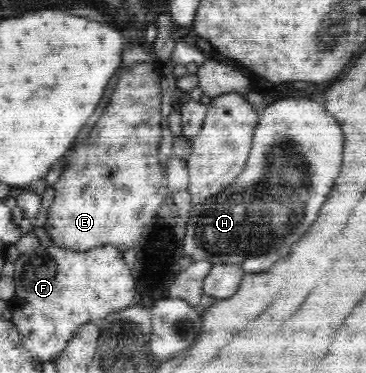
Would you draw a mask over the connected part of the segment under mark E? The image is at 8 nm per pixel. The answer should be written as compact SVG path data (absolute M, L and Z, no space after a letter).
M141 62L130 66L126 72L122 72L112 96L110 96L110 102L108 106L104 108L102 116L98 118L98 124L92 126L90 134L78 142L78 146L74 146L66 156L64 156L64 170L62 170L62 178L58 178L54 188L54 198L52 204L48 209L48 215L46 218L45 229L54 245L60 248L68 248L78 250L78 252L84 252L84 250L90 250L94 247L102 247L105 245L112 245L118 250L128 250L128 248L134 248L134 242L138 242L144 234L146 234L147 228L152 222L152 218L156 217L156 210L160 208L165 200L168 200L171 195L169 189L168 179L166 178L167 169L160 164L160 146L162 146L162 128L161 128L161 76L162 72L156 63Z

